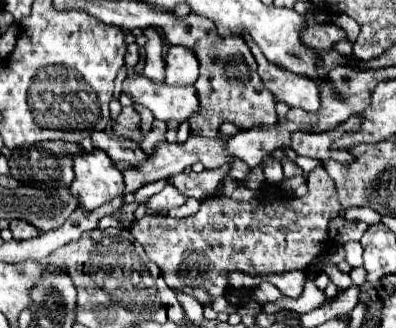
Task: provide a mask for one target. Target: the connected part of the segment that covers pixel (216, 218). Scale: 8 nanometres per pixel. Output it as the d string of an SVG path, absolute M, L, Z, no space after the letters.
M323 166L311 170L307 178L309 194L305 194L303 198L285 192L281 192L280 195L279 188L261 196L257 204L235 202L227 196L213 196L201 200L199 212L189 218L169 222L167 218L145 216L141 220L135 220L129 232L135 236L137 242L141 242L149 260L153 260L161 268L163 278L171 290L181 290L185 294L195 296L201 304L207 304L213 298L223 296L227 292L227 274L231 270L239 270L249 276L269 276L283 274L289 270L307 270L307 266L317 256L321 256L333 246L329 238L329 222L341 212L337 192L333 190L333 180L327 176Z

